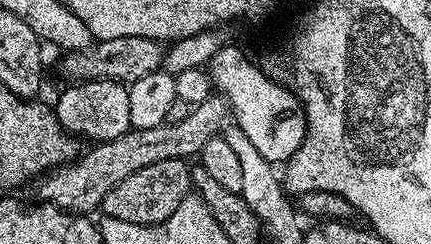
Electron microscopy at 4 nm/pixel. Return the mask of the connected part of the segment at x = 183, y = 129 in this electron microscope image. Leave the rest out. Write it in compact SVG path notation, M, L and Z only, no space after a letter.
M211 96L205 98L199 106L191 108L184 120L175 123L161 122L156 128L133 128L124 131L116 140L99 142L91 145L90 151L83 153L65 166L58 166L48 174L37 179L38 194L43 203L58 206L71 214L89 215L89 210L97 211L102 205L104 196L132 172L156 164L156 160L193 159L201 155L208 140L219 137L220 131L228 122L228 103L225 97Z

